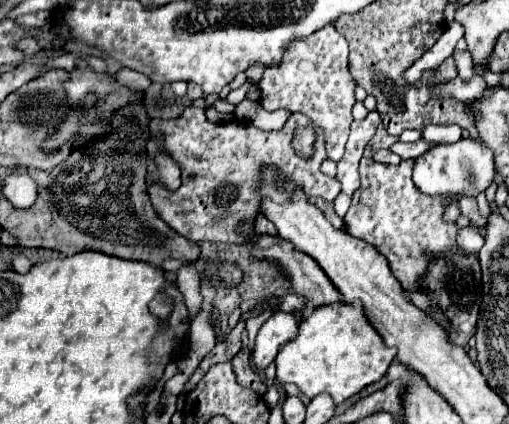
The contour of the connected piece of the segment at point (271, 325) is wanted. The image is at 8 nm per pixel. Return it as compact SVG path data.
M276 310L262 324L262 328L256 336L256 348L252 354L254 366L264 370L268 364L272 364L280 346L294 340L294 336L298 334L298 324L300 324L300 320L296 318L296 314Z

